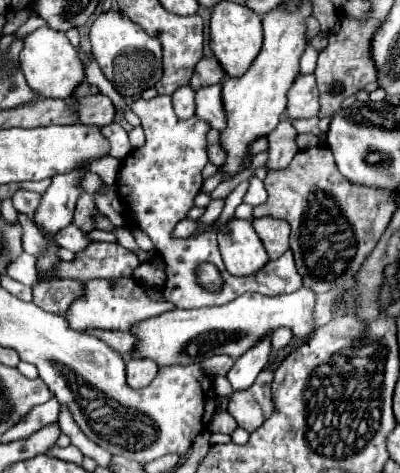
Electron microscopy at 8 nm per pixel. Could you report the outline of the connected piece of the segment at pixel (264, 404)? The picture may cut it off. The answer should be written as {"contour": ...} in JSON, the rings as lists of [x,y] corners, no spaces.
{"contour":[[[264,369],[248,389],[232,393],[228,401],[228,413],[238,421],[238,427],[248,433],[256,431],[266,421],[270,411],[274,411],[270,383],[272,371]]]}

